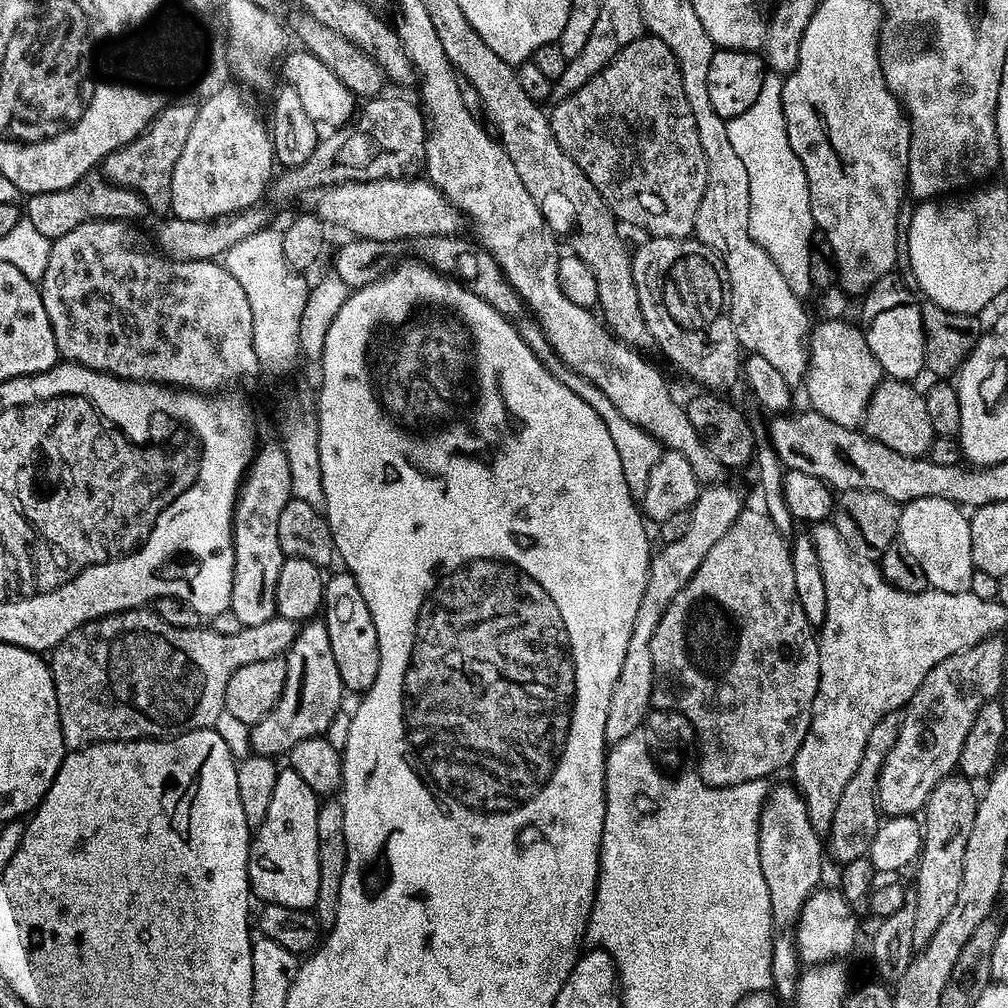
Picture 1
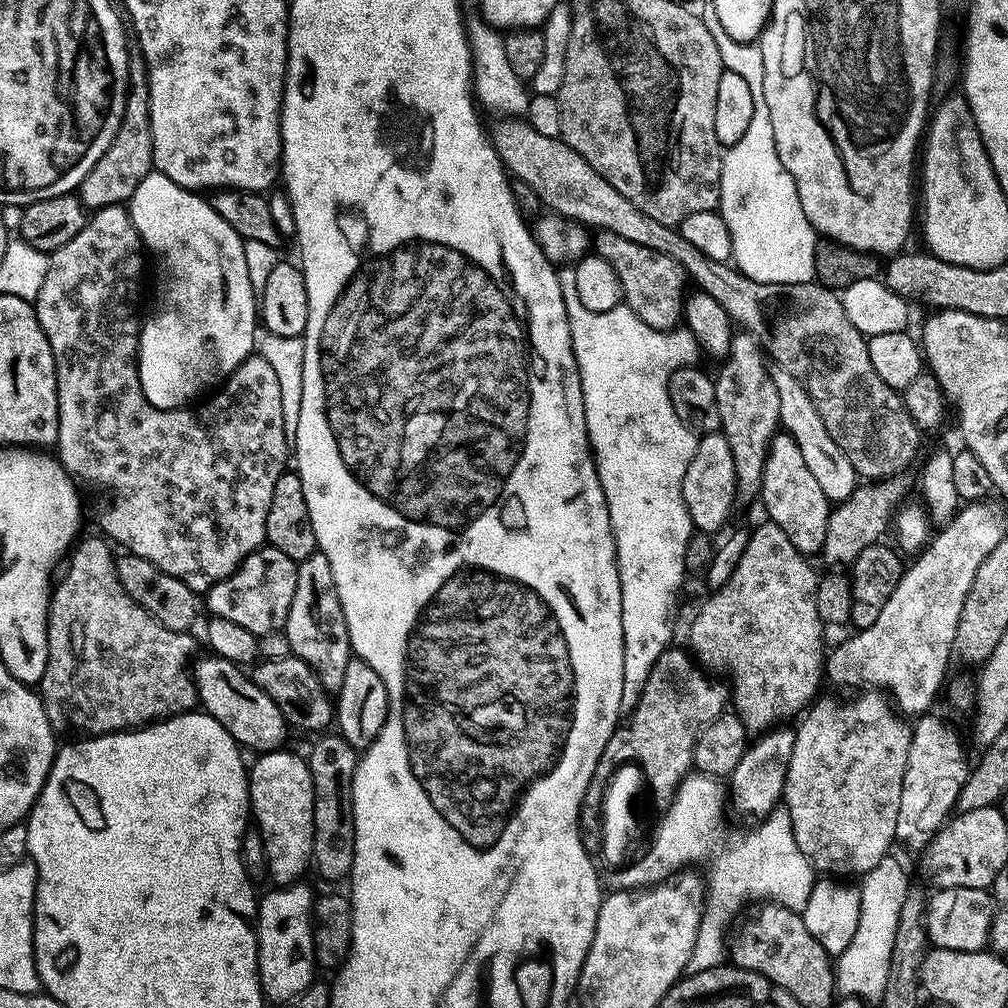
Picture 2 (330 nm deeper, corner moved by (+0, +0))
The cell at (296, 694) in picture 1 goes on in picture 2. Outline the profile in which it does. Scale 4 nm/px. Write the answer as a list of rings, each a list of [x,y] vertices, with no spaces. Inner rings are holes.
[[[317,550],[310,554],[310,558],[299,561],[294,602],[290,602],[290,614],[282,631],[289,638],[291,655],[306,662],[306,666],[318,674],[318,682],[322,682],[329,694],[339,693],[342,682],[346,679],[346,666],[354,659],[354,653],[338,590],[334,586],[334,574],[330,570],[330,562],[326,562],[326,554]]]

